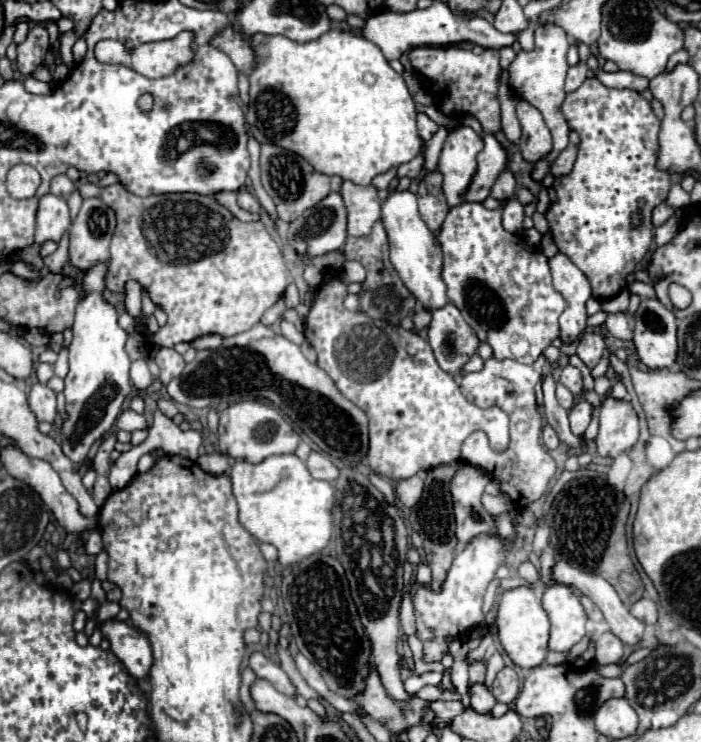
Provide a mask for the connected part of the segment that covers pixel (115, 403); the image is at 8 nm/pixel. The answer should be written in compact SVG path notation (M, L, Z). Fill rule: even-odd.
M96 264L86 272L82 280L86 296L76 308L76 320L72 326L74 338L70 344L70 372L64 378L68 418L60 428L60 446L74 466L84 462L90 446L112 428L122 410L122 402L130 394L130 358L124 352L128 334L118 326L116 308L102 296L106 270L106 264Z

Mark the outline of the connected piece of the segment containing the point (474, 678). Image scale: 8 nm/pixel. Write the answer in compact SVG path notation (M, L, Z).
M484 660L472 662L472 664L470 664L470 684L474 684L474 682L484 682L484 672L486 672Z

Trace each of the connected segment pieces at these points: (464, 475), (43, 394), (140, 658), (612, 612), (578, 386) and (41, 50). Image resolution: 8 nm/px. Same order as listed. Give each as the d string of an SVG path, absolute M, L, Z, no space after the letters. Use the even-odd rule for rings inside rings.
M460 464L450 480L454 516L456 516L456 536L458 542L470 542L476 534L494 532L492 516L482 508L482 492L490 482L490 476L476 466Z
M34 384L28 396L28 406L42 422L54 422L56 418L56 394L46 384Z
M108 620L102 624L102 634L110 640L112 652L120 658L120 662L136 680L148 676L152 666L152 648L144 632L138 632L124 622Z
M554 554L554 558L556 558L556 564L554 564L552 570L550 570L552 580L554 580L554 582L560 582L560 584L574 586L576 590L580 590L584 596L588 596L588 598L602 610L602 614L604 614L604 618L606 618L610 630L612 630L624 644L638 644L640 638L642 638L642 632L644 632L644 624L642 624L638 618L634 618L634 616L630 614L628 606L624 606L624 602L622 602L620 596L616 594L614 586L608 584L608 582L606 582L602 576L598 576L598 574L590 574L590 572L584 572L584 570L580 570L580 568L570 566L560 554Z
M574 366L562 368L562 372L560 372L560 382L562 382L574 396L578 396L578 394L582 392L582 374L580 374L580 370L574 368Z
M32 24L28 38L18 44L18 70L26 76L30 76L36 66L44 62L44 56L48 54L48 32L42 24Z

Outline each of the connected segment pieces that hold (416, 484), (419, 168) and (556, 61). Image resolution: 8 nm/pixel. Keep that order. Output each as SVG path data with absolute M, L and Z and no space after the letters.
M420 474L408 478L408 480L400 480L396 486L396 496L402 502L402 506L406 508L414 508L424 492L424 480Z
M422 146L420 154L418 154L414 160L398 166L398 178L404 178L404 176L408 176L408 178L418 178L422 172L424 172L424 146Z
M548 24L546 26L536 26L536 48L532 52L520 52L516 56L516 60L510 64L510 84L512 90L522 96L528 98L528 102L532 102L532 106L536 106L546 120L546 126L552 132L552 140L554 146L548 154L548 162L544 166L550 166L558 154L568 146L568 134L570 128L562 116L562 100L566 96L564 92L564 78L566 78L566 70L568 70L568 62L566 62L566 52L568 52L568 36L564 34L564 30L560 30L558 26Z

